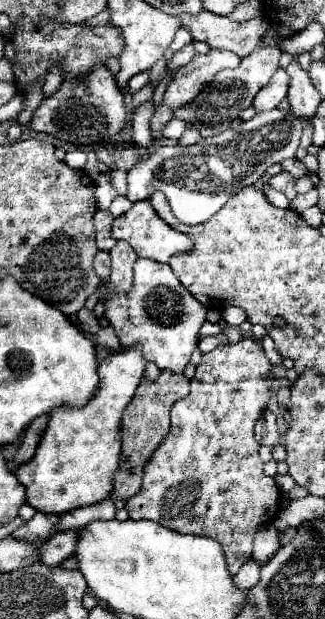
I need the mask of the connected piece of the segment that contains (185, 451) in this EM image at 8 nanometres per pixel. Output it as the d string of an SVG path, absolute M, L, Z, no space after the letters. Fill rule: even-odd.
M244 338L244 340L240 340L238 344L218 346L218 348L214 348L212 352L204 354L200 366L196 368L196 376L194 376L192 382L190 382L190 386L192 386L190 394L172 406L172 424L170 424L168 436L166 436L166 438L162 440L162 444L154 450L152 458L148 460L148 466L144 466L144 478L142 478L142 488L140 488L140 492L138 492L136 496L132 496L132 498L126 502L126 510L130 512L130 518L132 518L132 520L154 520L154 522L158 522L160 526L170 528L170 530L174 530L174 532L198 534L198 536L214 538L214 540L222 546L222 550L224 550L224 556L226 556L226 564L228 564L230 574L236 574L236 572L242 568L242 564L246 564L246 562L250 560L252 542L254 542L256 530L268 526L270 522L274 522L274 518L276 518L278 512L280 512L280 498L282 498L282 492L280 492L280 488L276 486L274 478L270 478L270 476L264 474L264 470L262 470L264 464L262 464L262 460L260 460L260 456L258 456L258 448L260 448L260 446L258 446L258 442L256 442L256 438L254 438L254 424L256 424L256 420L262 416L262 412L266 410L266 404L268 404L270 396L272 396L272 392L268 390L266 380L264 380L264 374L270 372L270 368L272 368L272 364L268 362L268 358L266 358L266 354L264 354L260 342L256 342L256 340L252 340L252 338Z

